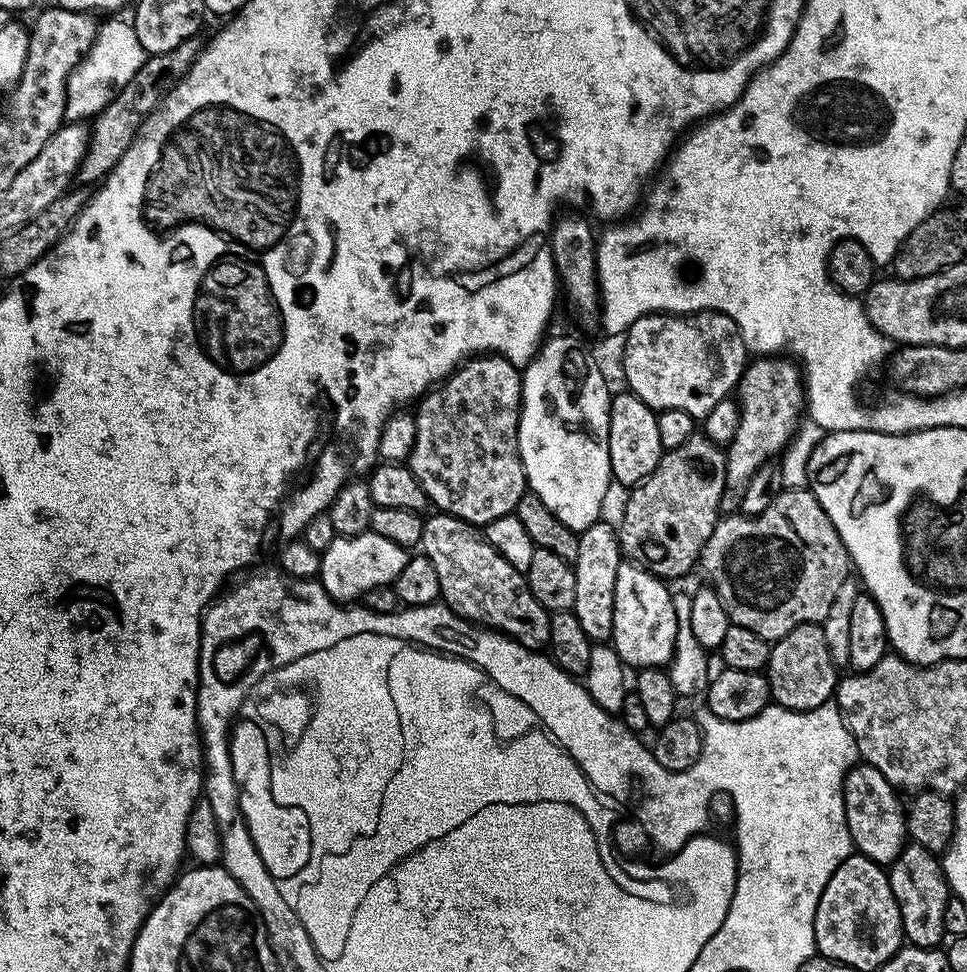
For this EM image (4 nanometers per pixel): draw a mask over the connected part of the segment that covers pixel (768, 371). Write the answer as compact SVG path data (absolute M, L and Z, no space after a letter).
M779 355L761 356L745 367L738 385L740 421L731 444L727 445L726 482L721 509L736 510L750 478L767 460L779 457L788 446L806 408L802 372L791 359Z

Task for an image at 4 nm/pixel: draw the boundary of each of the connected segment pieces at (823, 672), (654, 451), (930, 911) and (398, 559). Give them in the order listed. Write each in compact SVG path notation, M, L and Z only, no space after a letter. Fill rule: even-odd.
M820 624L794 626L790 634L775 641L768 653L766 675L772 700L791 712L812 712L833 699L838 683L838 666L830 658L826 634Z
M623 390L611 397L608 405L608 445L610 446L610 470L618 485L635 486L658 466L662 453L662 438L658 438L657 413L631 390Z
M905 843L898 858L887 869L890 890L898 902L898 910L904 927L904 939L918 948L936 948L946 933L942 917L946 914L946 902L950 895L948 880L937 853L926 850L920 844Z
M371 530L357 536L337 536L326 550L320 553L320 575L318 582L337 602L359 601L370 590L378 586L395 585L398 574L402 574L410 555L409 549L382 538L382 534Z

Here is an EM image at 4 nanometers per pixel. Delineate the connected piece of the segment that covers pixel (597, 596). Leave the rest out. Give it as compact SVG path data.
M597 522L579 533L578 558L574 562L576 570L576 593L572 611L576 613L578 622L582 622L582 630L586 630L589 640L608 642L612 639L614 626L614 582L618 574L618 566L622 563L620 538L615 527L605 522Z

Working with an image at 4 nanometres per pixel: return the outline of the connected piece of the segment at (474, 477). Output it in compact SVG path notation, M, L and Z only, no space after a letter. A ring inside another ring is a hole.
M481 354L465 360L447 380L424 393L415 405L414 450L406 463L412 469L414 478L418 478L422 490L426 490L429 501L433 505L437 504L441 513L461 516L467 524L477 526L515 513L518 502L526 491L524 467L518 450L521 375L521 369L506 358L495 354Z

